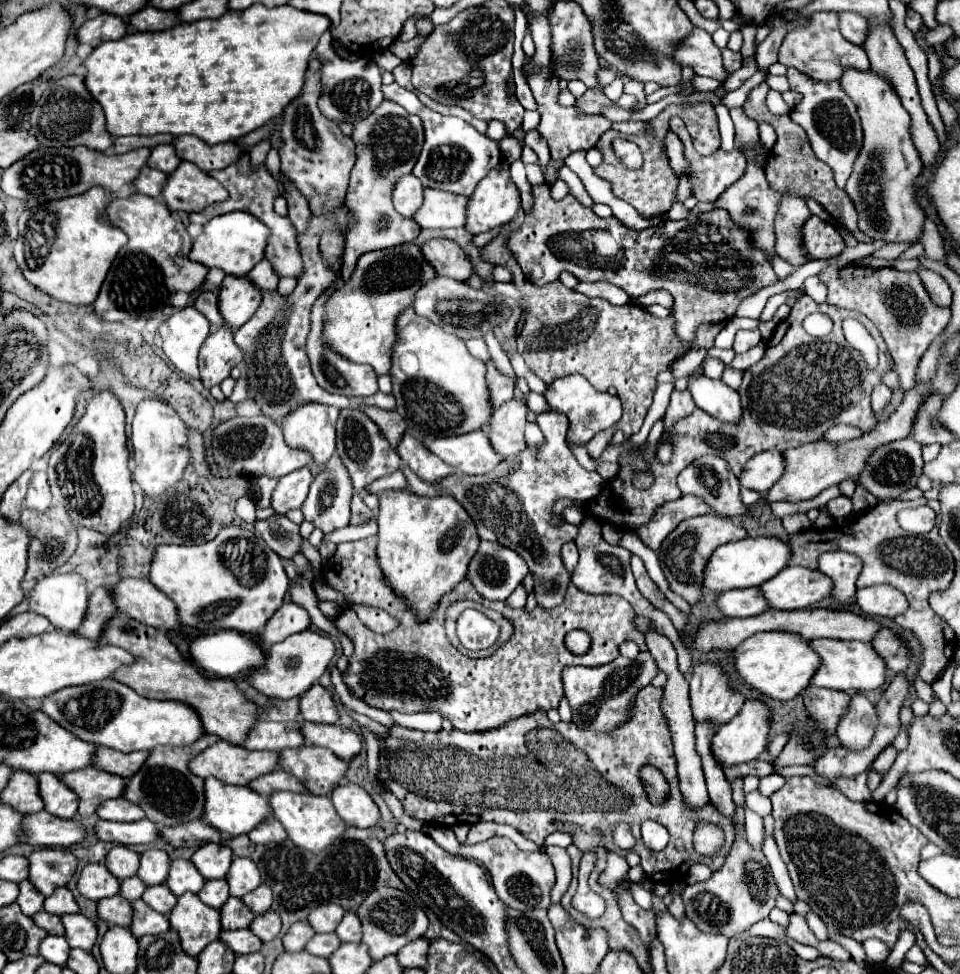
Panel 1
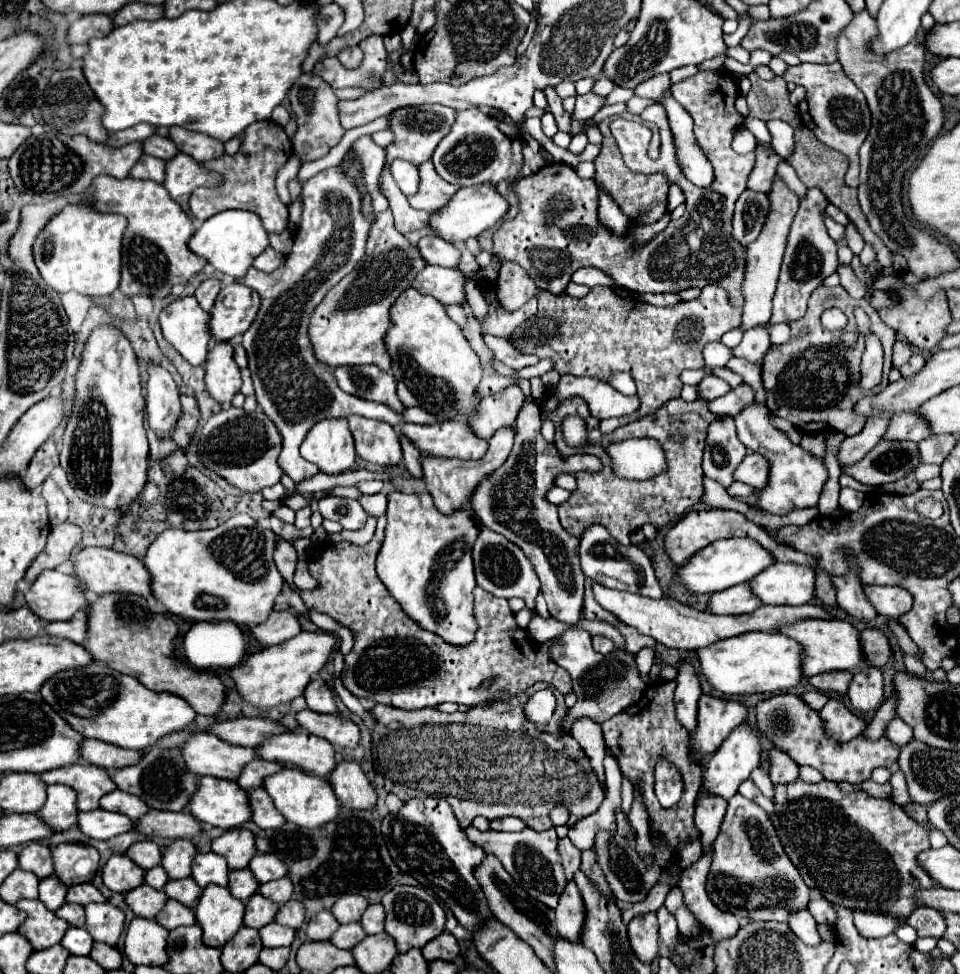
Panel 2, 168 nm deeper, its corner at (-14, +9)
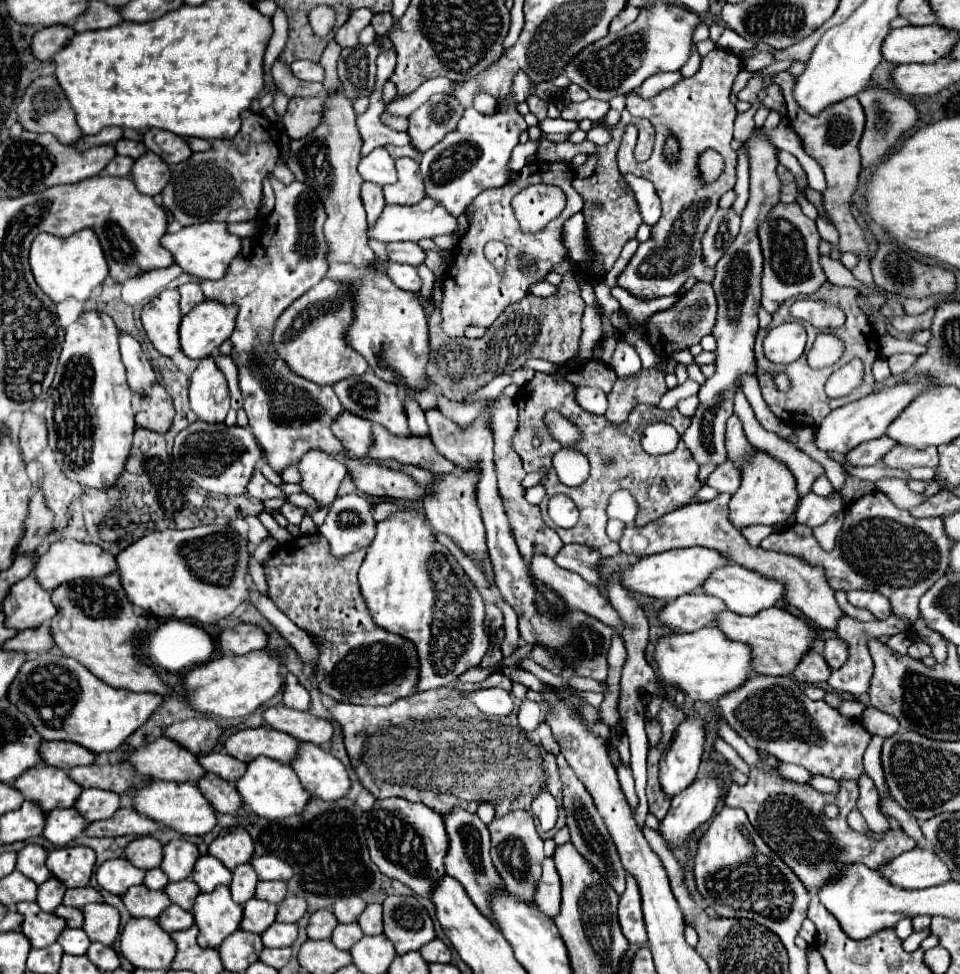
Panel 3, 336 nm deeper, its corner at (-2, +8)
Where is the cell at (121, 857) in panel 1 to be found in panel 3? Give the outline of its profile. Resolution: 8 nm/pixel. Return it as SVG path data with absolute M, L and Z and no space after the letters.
M152 836L136 838L124 848L124 858L142 870L158 868L162 862L162 844Z

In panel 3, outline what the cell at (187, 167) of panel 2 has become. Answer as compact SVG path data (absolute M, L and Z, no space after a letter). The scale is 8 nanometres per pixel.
M146 152L142 158L136 160L130 178L136 182L136 188L142 194L156 196L170 182L170 168L154 152Z

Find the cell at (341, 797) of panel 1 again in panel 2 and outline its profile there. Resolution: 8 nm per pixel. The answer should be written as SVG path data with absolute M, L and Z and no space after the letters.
M338 761L328 777L328 783L340 805L348 809L372 809L376 803L376 791L356 761Z

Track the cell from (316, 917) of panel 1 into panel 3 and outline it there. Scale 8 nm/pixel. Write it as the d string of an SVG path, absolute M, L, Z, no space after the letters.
M340 898L332 906L332 914L338 922L356 922L364 908L366 902L362 902L362 898Z

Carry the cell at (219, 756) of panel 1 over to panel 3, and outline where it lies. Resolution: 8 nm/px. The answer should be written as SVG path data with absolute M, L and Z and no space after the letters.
M160 736L152 744L134 750L128 762L132 762L138 772L156 780L196 782L206 774L194 752L166 736Z

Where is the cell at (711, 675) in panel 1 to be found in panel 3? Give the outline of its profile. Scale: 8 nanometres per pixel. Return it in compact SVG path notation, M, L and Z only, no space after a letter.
M684 718L674 732L670 750L660 760L660 784L668 796L678 794L694 782L706 744L706 724L702 718Z

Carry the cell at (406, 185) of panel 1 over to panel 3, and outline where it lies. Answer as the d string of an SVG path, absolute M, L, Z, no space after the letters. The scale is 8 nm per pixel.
M376 148L366 158L362 158L358 172L362 174L364 180L374 182L378 186L388 186L398 180L394 160L390 158L390 154L384 148Z

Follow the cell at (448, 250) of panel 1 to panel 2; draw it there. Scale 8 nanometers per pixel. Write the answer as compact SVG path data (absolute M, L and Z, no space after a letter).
M428 235L418 241L418 251L422 253L422 259L430 265L440 265L440 267L458 267L460 263L460 249L450 245L448 241Z

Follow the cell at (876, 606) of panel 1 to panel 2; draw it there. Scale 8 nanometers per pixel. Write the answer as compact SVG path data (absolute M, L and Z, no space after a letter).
M870 585L870 587L864 587L864 593L866 593L866 599L872 603L872 607L876 609L876 613L892 617L892 619L898 619L914 603L912 595L900 587Z

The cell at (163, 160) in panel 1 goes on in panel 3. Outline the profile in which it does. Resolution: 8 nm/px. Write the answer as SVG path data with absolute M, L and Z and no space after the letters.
M122 138L122 140L116 142L116 152L122 154L122 156L130 156L130 158L136 160L136 158L140 158L144 152L148 152L148 150L146 150L146 146L144 146L142 142Z

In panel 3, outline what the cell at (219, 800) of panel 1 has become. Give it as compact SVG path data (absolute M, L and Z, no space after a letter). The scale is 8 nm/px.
M154 780L146 790L130 792L128 794L134 802L134 808L140 814L146 814L148 818L156 820L161 826L174 828L176 832L188 834L188 836L204 836L212 832L216 826L216 810L210 804L210 800L202 794L198 784L194 782L166 782L166 780Z

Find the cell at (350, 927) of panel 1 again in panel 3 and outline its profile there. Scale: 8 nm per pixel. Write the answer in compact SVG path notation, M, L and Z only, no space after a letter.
M368 904L358 918L358 924L364 934L380 934L382 932L382 906Z

